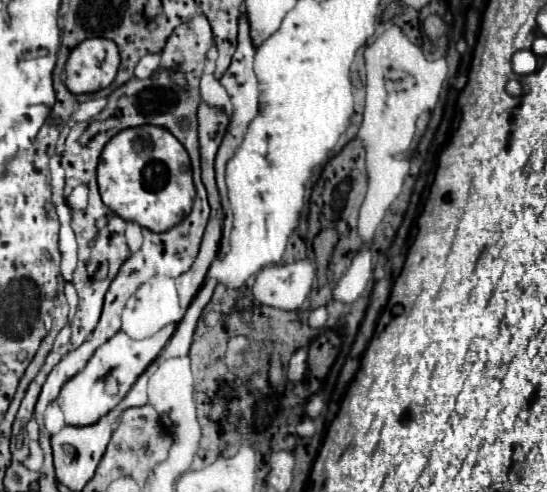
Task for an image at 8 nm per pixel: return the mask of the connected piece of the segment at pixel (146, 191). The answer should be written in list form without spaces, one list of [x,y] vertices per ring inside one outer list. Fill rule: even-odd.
[[[137,126],[121,130],[103,148],[97,182],[103,204],[123,220],[137,222],[151,232],[167,232],[189,212],[195,198],[191,162],[183,144],[165,128]]]

